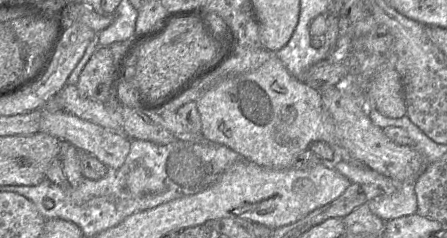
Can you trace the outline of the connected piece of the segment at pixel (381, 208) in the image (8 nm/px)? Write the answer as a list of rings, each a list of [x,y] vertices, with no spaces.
[[[414,185],[401,186],[392,195],[378,196],[366,203],[372,213],[385,222],[417,213]]]

